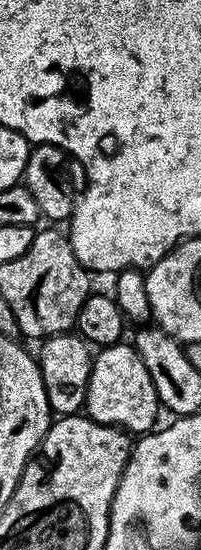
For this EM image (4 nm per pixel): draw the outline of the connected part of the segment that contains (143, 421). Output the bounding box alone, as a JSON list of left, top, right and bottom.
[83,343,162,434]

